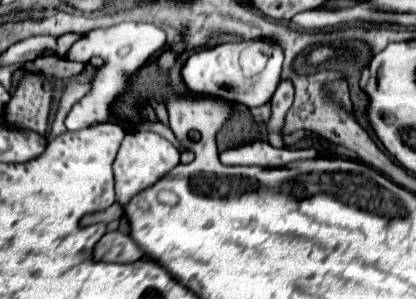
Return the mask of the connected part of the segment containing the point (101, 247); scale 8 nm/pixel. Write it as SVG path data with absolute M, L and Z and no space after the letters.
M106 232L94 246L94 260L104 262L136 262L142 258L142 250L136 242L122 232Z

